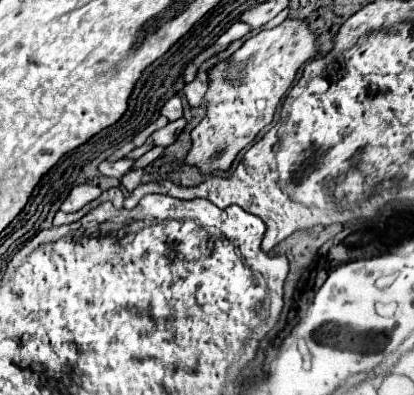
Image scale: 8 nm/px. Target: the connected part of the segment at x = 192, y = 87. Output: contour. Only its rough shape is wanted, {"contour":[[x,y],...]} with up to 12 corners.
{"contour":[[199,67],[197,77],[183,87],[191,107],[199,107],[207,91],[207,67]]}

